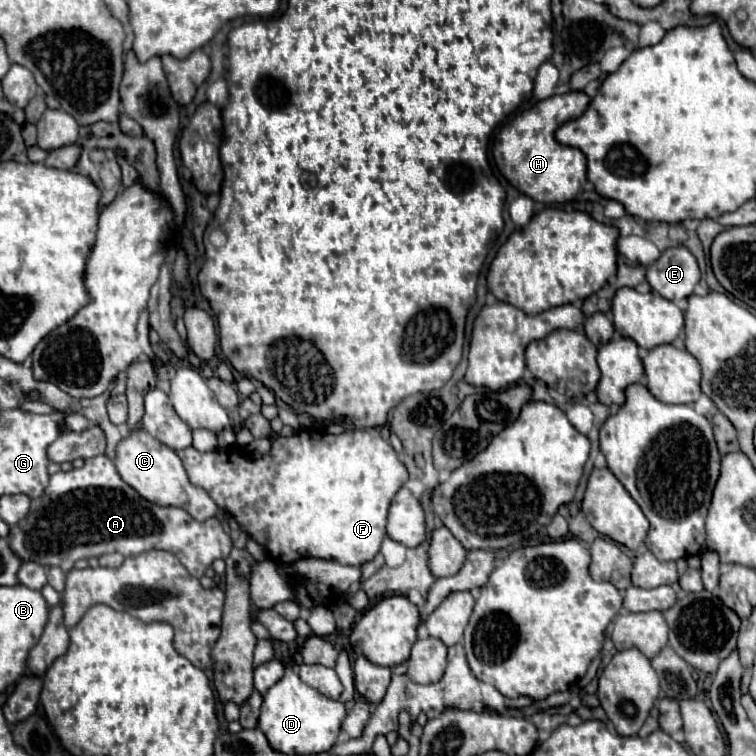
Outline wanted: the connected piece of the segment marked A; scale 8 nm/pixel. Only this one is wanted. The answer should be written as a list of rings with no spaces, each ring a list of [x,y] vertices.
[[[105,454],[89,458],[83,468],[73,468],[69,472],[61,470],[61,472],[53,474],[49,484],[55,484],[55,490],[51,494],[31,500],[29,514],[11,528],[11,534],[7,538],[13,552],[23,562],[33,560],[43,566],[59,566],[65,572],[69,572],[73,568],[75,560],[79,560],[79,558],[91,558],[91,556],[99,558],[101,554],[107,554],[107,552],[119,552],[125,558],[129,558],[129,556],[137,556],[145,550],[157,548],[157,550],[167,550],[167,552],[175,554],[195,578],[201,578],[205,574],[205,568],[211,566],[213,560],[217,560],[217,558],[225,560],[233,548],[231,536],[223,530],[223,526],[217,518],[199,522],[193,516],[189,516],[183,508],[163,508],[163,506],[157,506],[157,504],[145,500],[143,496],[137,494],[137,490],[133,490],[129,484],[125,484],[121,480],[113,460],[109,460]]]

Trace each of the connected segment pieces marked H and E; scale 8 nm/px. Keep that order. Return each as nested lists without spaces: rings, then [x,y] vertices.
[[[565,92],[555,94],[537,102],[531,110],[515,116],[509,124],[501,128],[495,138],[493,158],[501,174],[523,194],[537,202],[567,202],[573,200],[587,182],[587,160],[579,148],[563,146],[555,140],[555,130],[577,116],[581,116],[591,98],[585,92]]]
[[[685,246],[667,248],[655,264],[647,268],[647,282],[667,300],[681,300],[693,294],[701,278],[695,256]]]

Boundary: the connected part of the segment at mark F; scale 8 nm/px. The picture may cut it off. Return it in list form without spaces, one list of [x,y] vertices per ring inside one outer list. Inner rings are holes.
[[[299,430],[289,438],[279,436],[261,458],[249,458],[237,448],[199,452],[193,446],[177,452],[195,486],[205,488],[221,510],[227,510],[243,532],[253,536],[277,564],[293,564],[301,558],[335,560],[347,566],[363,566],[373,560],[387,536],[387,510],[397,490],[407,482],[409,472],[397,452],[379,434],[347,430],[339,436],[327,432]]]

